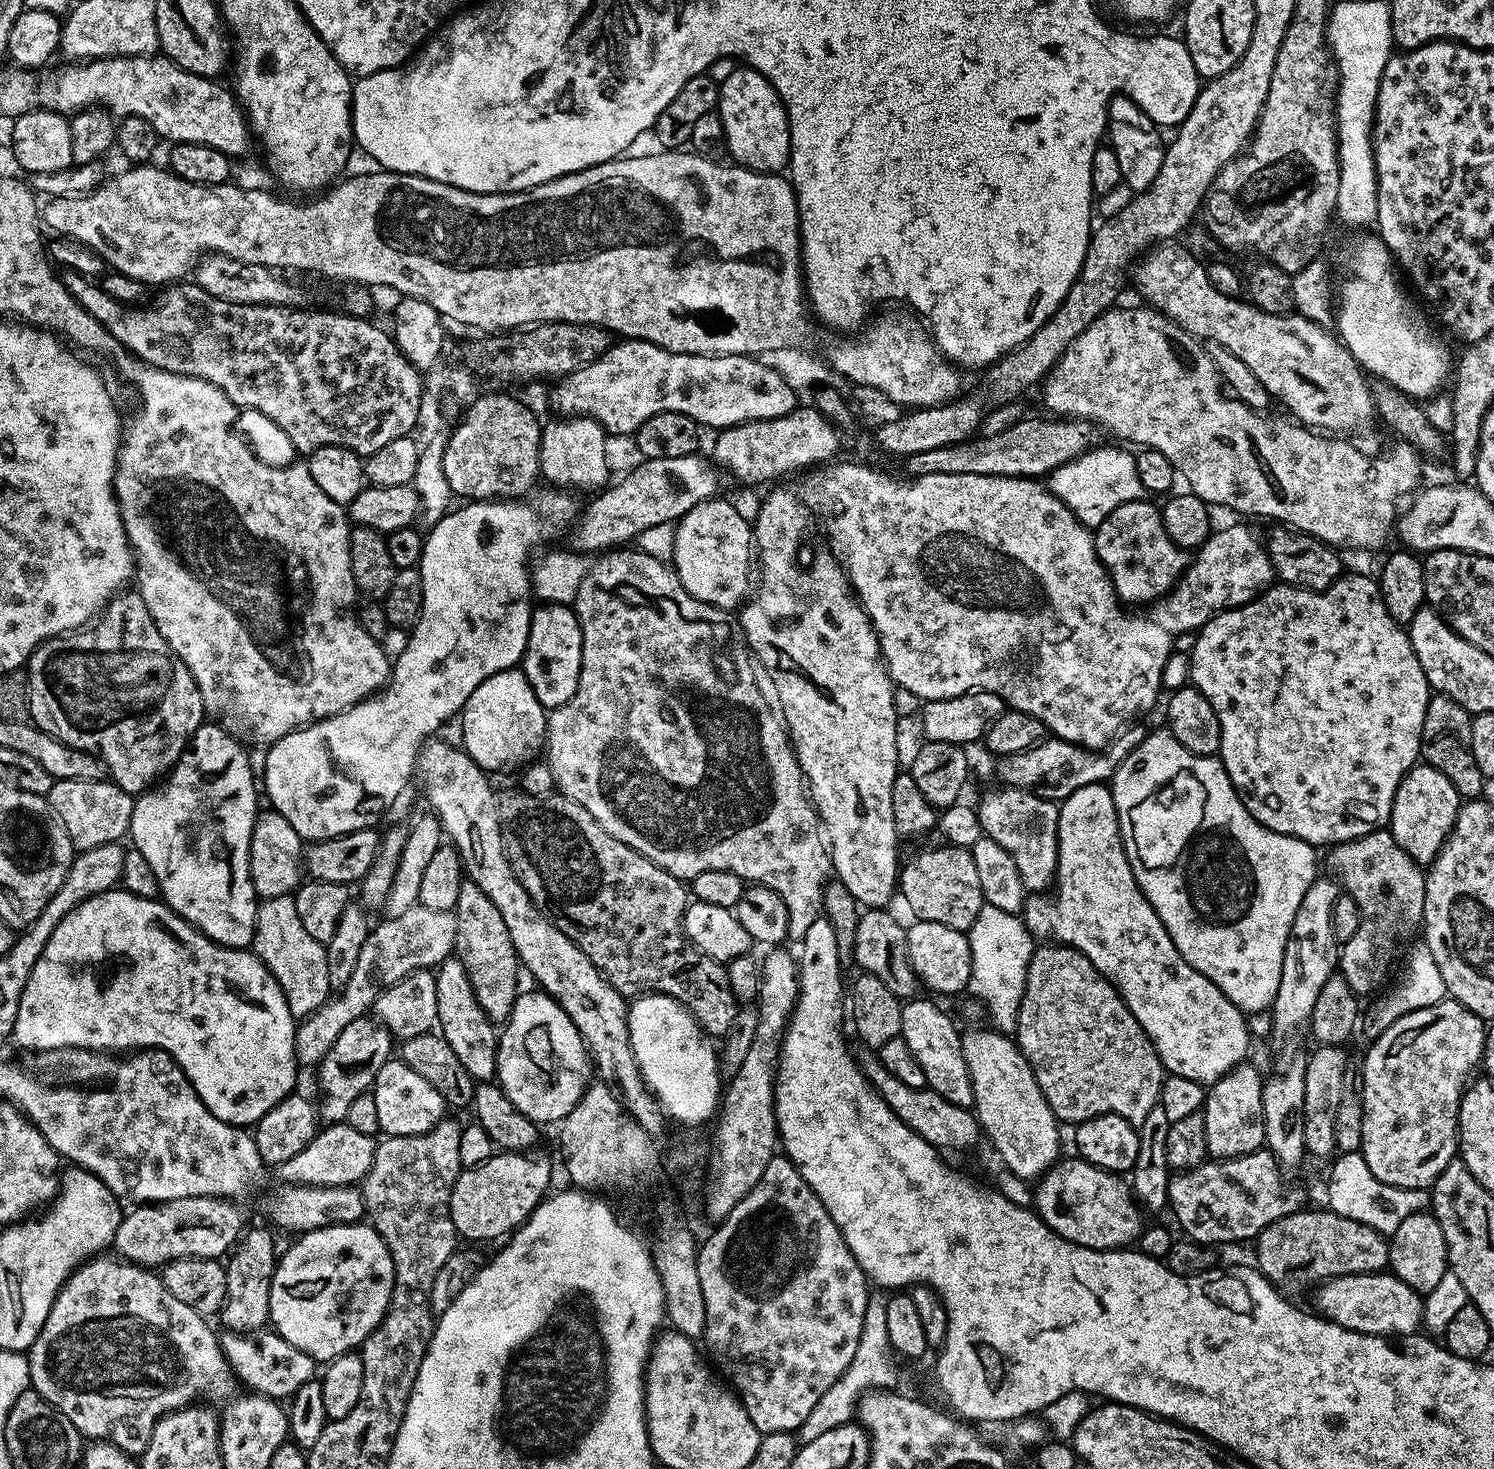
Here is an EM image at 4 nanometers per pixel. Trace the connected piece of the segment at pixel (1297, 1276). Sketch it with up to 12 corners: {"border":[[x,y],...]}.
{"border":[[1331,1210],[1267,1224],[1255,1267],[1289,1297],[1388,1268],[1388,1240]]}

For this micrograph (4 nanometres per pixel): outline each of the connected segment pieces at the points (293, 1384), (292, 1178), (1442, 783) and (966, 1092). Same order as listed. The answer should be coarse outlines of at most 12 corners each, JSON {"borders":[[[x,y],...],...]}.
{"borders":[[[274,1330],[225,1331],[220,1348],[245,1389],[277,1402],[318,1372]],[[346,1122],[321,1127],[282,1162],[288,1186],[347,1188],[377,1141]],[[1417,763],[1394,794],[1392,837],[1431,865],[1462,797]],[[903,1005],[899,1036],[926,1085],[972,1108],[961,1029],[938,1005]]]}

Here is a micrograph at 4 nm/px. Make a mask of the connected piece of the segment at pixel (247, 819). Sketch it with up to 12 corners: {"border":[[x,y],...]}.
{"border":[[205,722],[139,793],[163,903],[247,949],[258,780]]}

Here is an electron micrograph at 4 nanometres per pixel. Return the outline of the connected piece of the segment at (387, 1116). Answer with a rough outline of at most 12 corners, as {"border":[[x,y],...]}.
{"border":[[399,1058],[378,1070],[384,1136],[426,1134],[445,1119],[442,1094]]}

